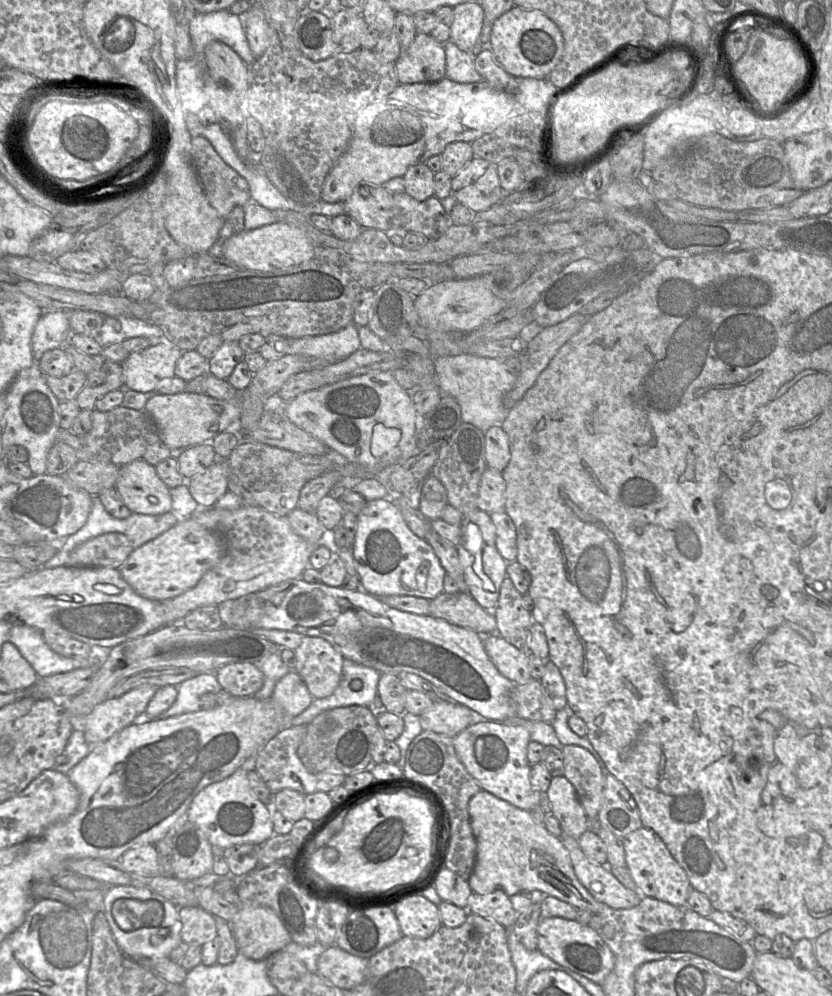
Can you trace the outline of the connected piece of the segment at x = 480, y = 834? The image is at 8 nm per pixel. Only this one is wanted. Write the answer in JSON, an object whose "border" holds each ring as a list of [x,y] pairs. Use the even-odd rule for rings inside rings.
{"border":[[[482,789],[470,799],[468,811],[477,843],[475,865],[467,879],[474,893],[502,891],[510,897],[522,891],[541,890],[549,896],[554,896],[576,908],[587,909],[594,914],[606,906],[595,899],[580,882],[575,874],[570,854],[561,839],[552,835],[544,825],[538,824],[529,811],[517,808]]]}

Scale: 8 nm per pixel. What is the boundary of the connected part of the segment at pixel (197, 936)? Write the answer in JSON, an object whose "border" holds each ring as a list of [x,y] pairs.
{"border":[[[200,906],[180,907],[181,938],[185,944],[203,945],[217,935],[217,919]]]}

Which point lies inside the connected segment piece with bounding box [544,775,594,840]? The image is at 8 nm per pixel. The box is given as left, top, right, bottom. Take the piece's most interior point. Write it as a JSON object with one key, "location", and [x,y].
{"location":[565,806]}

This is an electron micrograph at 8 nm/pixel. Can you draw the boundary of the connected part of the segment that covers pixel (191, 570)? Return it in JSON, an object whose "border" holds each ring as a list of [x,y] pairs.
{"border":[[[188,517],[178,519],[170,530],[133,549],[118,570],[139,595],[162,601],[193,588],[219,562],[223,551],[222,537],[199,524],[193,517]]]}

